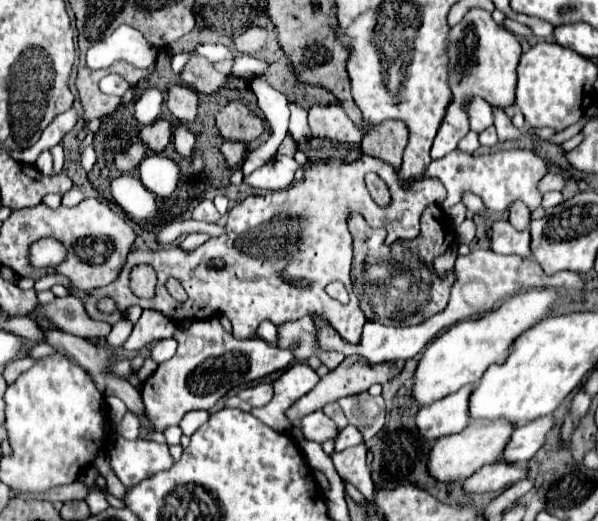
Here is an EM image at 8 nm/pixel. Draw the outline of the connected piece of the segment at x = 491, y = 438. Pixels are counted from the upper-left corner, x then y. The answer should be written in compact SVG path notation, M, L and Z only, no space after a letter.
M470 422L462 432L446 438L438 438L428 456L428 474L440 482L462 482L478 468L498 462L502 446L510 440L514 426L510 422Z

